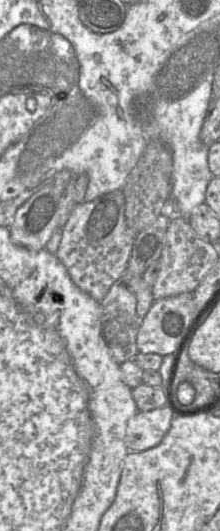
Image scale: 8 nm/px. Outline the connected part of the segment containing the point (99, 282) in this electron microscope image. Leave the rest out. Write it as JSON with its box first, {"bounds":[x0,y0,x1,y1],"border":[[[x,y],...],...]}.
{"bounds":[55,189,137,303],"border":[[[121,189],[106,193],[91,202],[77,204],[63,228],[55,254],[73,283],[99,303],[126,271],[137,234],[127,225],[124,211],[125,199]]]}

